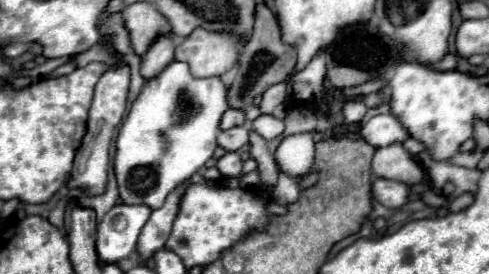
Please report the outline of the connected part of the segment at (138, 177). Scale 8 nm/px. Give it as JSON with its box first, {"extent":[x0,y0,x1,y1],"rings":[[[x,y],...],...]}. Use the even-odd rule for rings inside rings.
{"extent":[114,62,228,210],"rings":[[[172,62],[154,80],[148,80],[144,88],[140,90],[138,98],[134,100],[116,138],[114,172],[116,172],[122,202],[130,206],[146,204],[152,210],[160,208],[166,196],[174,188],[188,182],[206,164],[206,160],[212,158],[218,146],[216,144],[216,136],[220,132],[218,124],[226,110],[228,110],[226,86],[222,84],[222,80],[220,78],[202,78],[202,80],[194,78],[190,74],[190,68],[184,62]]]}

